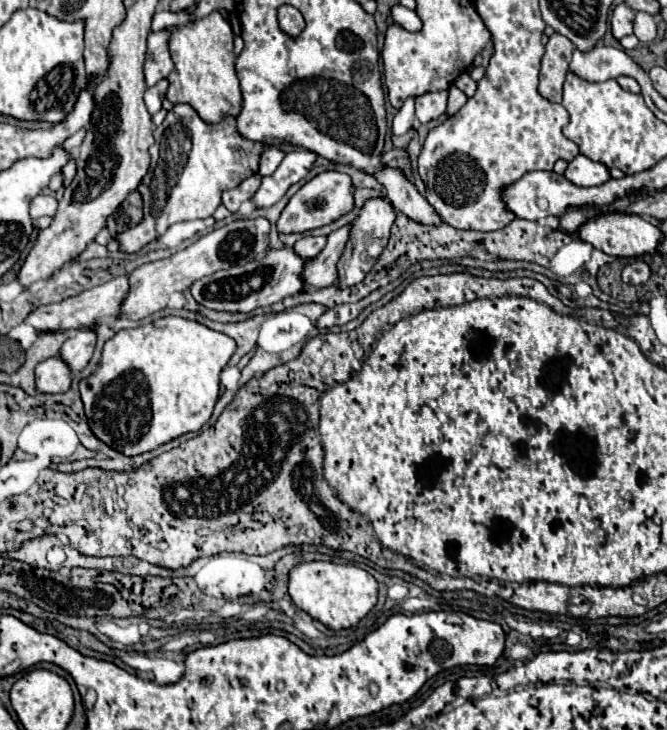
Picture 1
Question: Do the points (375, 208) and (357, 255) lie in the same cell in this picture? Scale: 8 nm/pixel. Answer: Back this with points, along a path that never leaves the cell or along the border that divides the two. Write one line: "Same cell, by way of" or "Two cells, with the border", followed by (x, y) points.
Same cell, by way of (356, 229)

